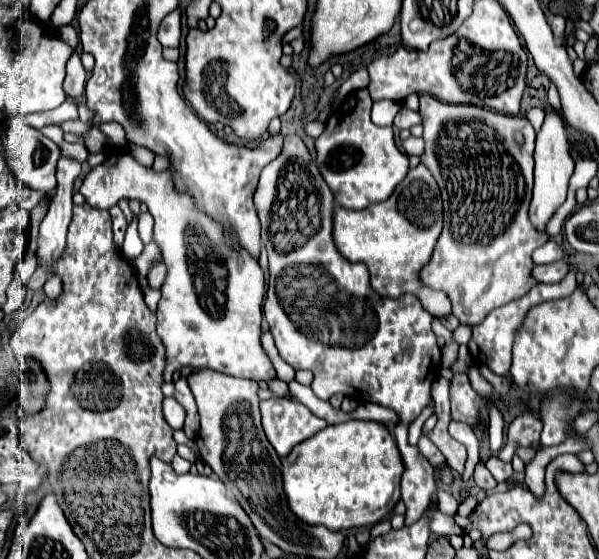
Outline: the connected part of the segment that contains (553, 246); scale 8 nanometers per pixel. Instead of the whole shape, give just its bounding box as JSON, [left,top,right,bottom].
[533,242,563,264]

